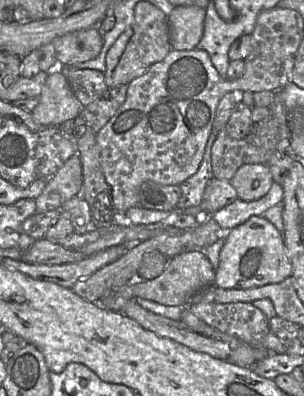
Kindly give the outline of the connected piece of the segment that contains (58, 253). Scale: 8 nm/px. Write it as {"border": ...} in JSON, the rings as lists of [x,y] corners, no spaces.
{"border":[[[43,238],[35,240],[25,252],[22,261],[28,264],[61,265],[75,263],[84,259],[84,255]]]}

